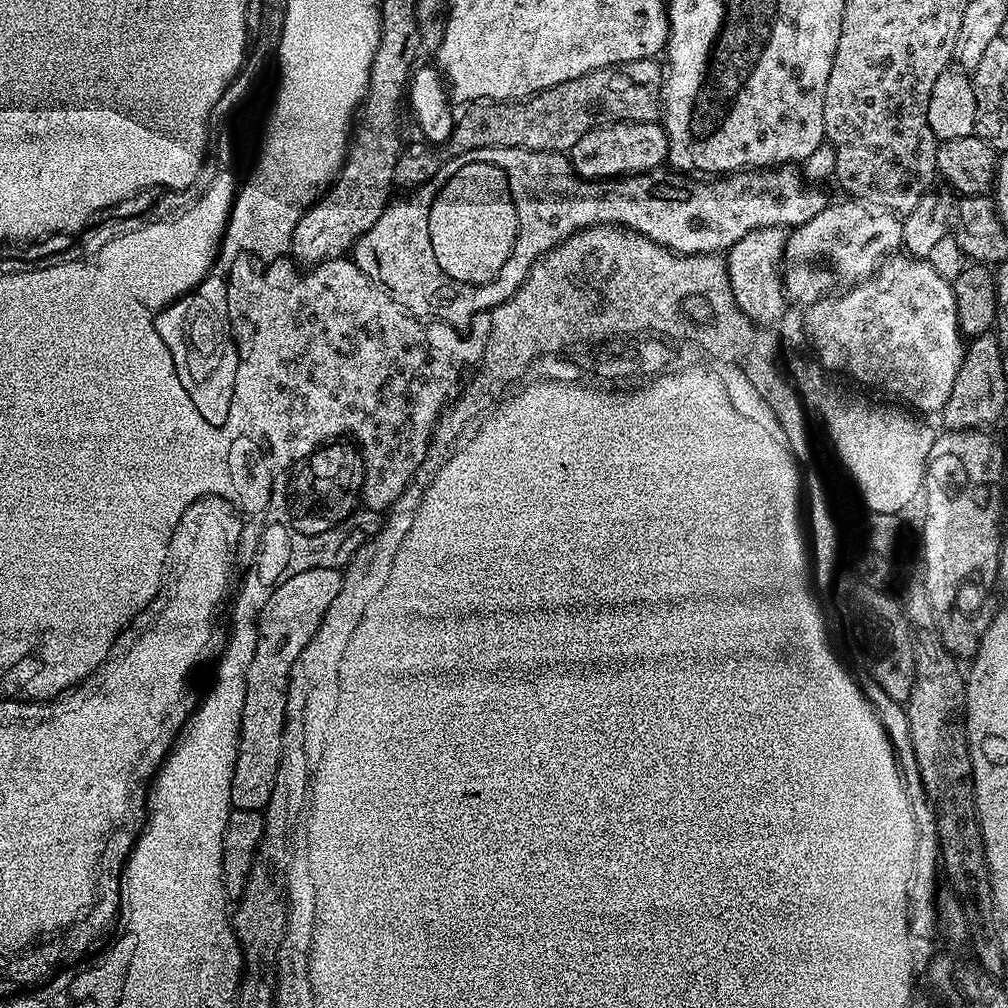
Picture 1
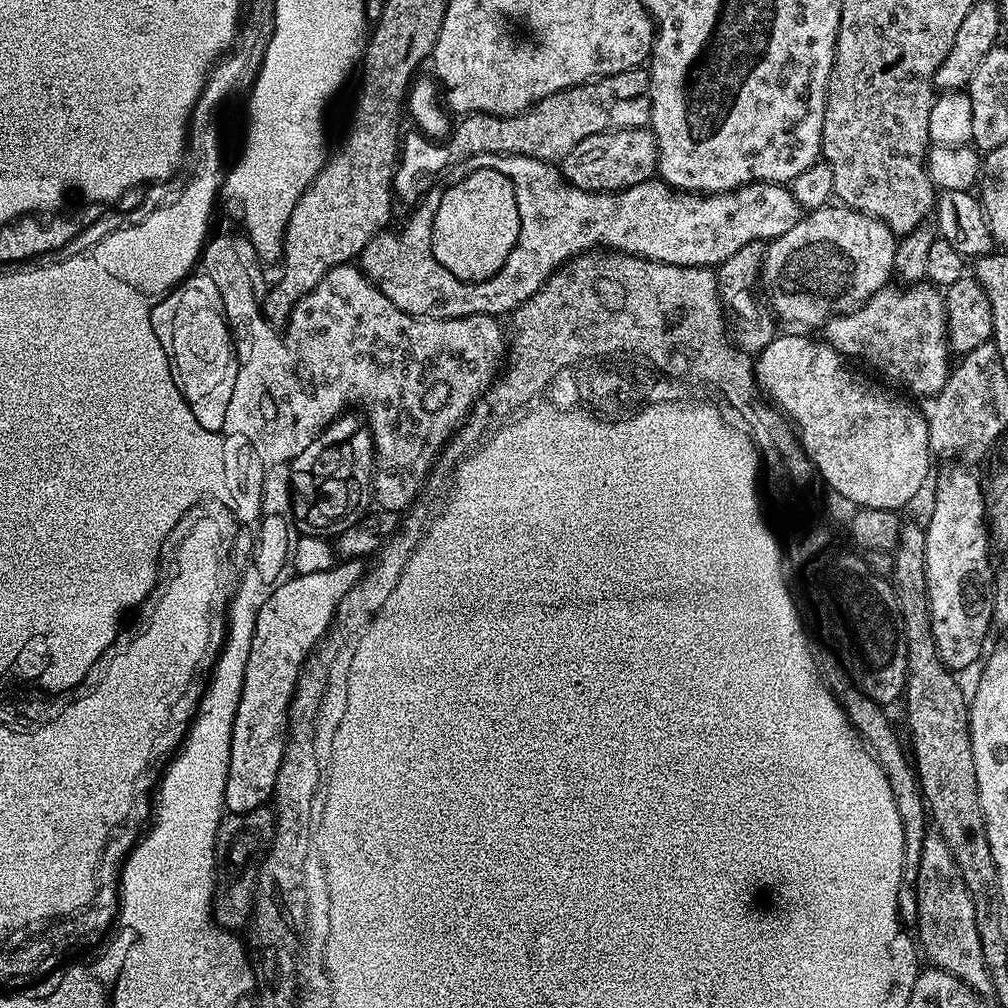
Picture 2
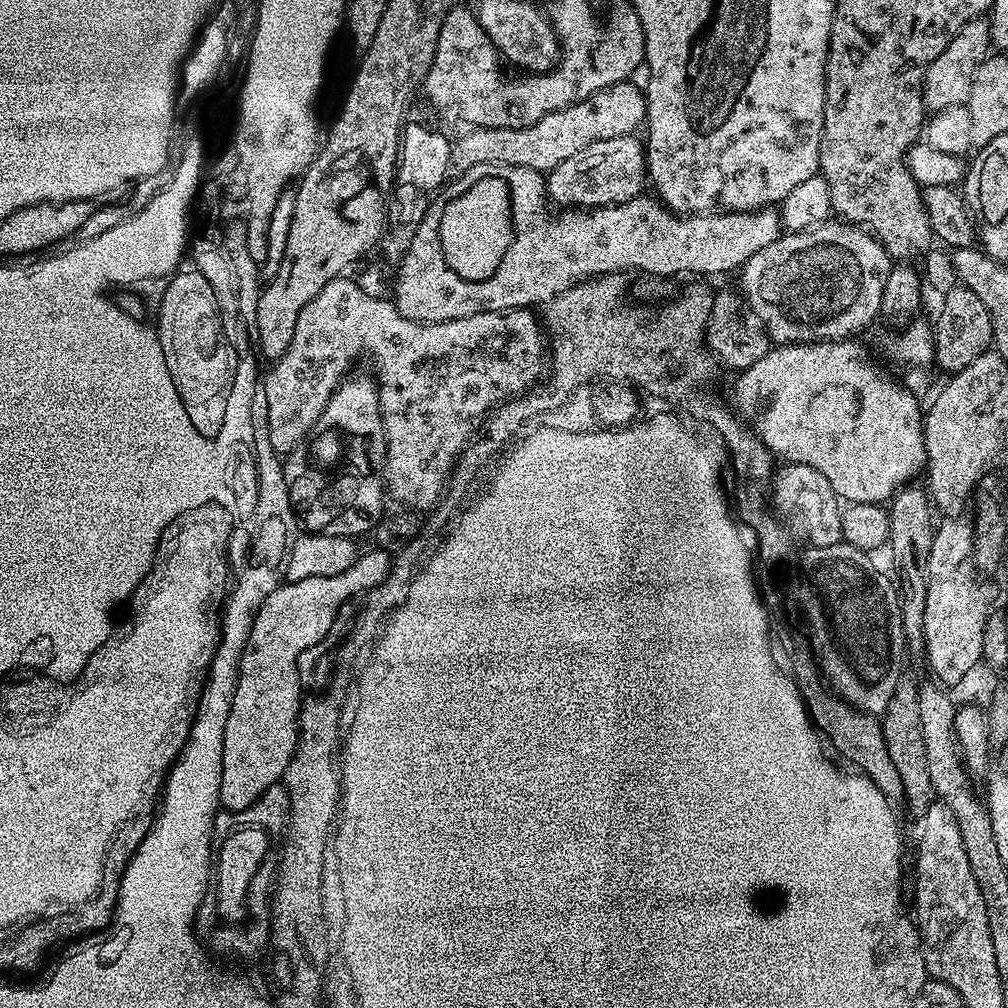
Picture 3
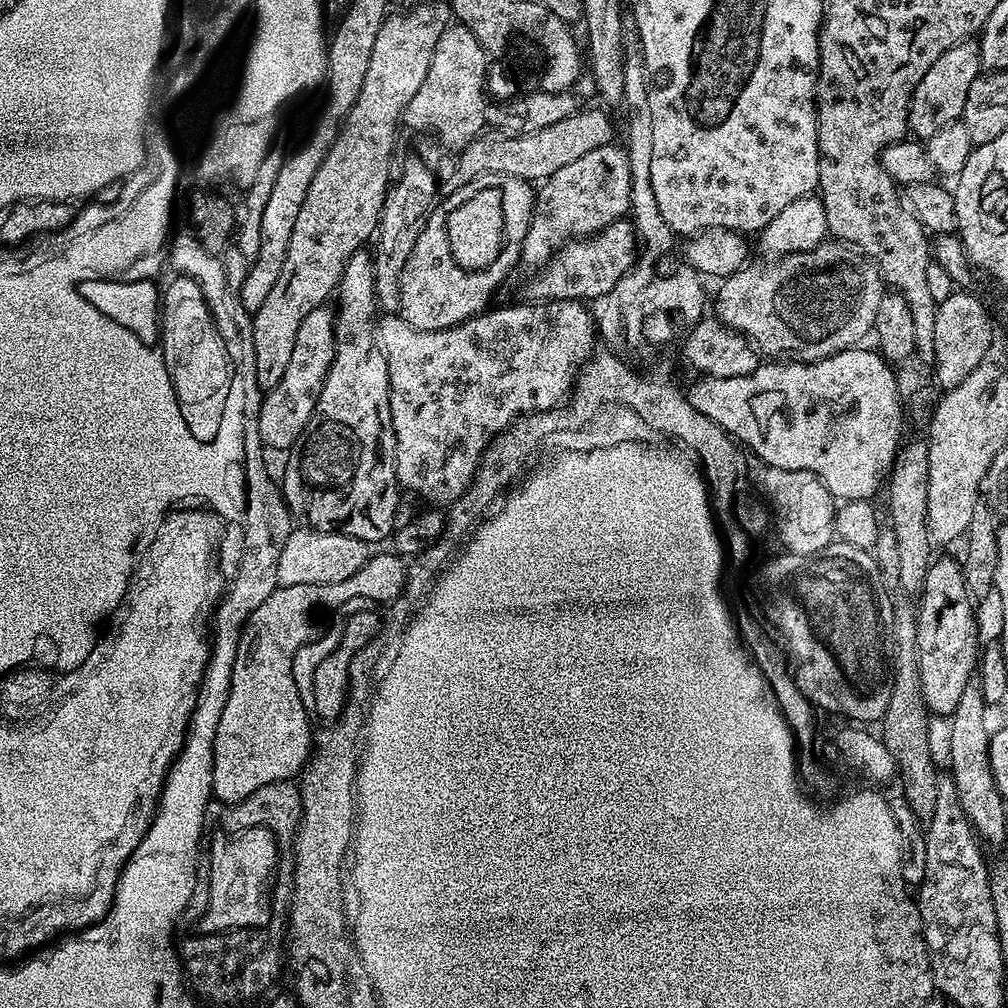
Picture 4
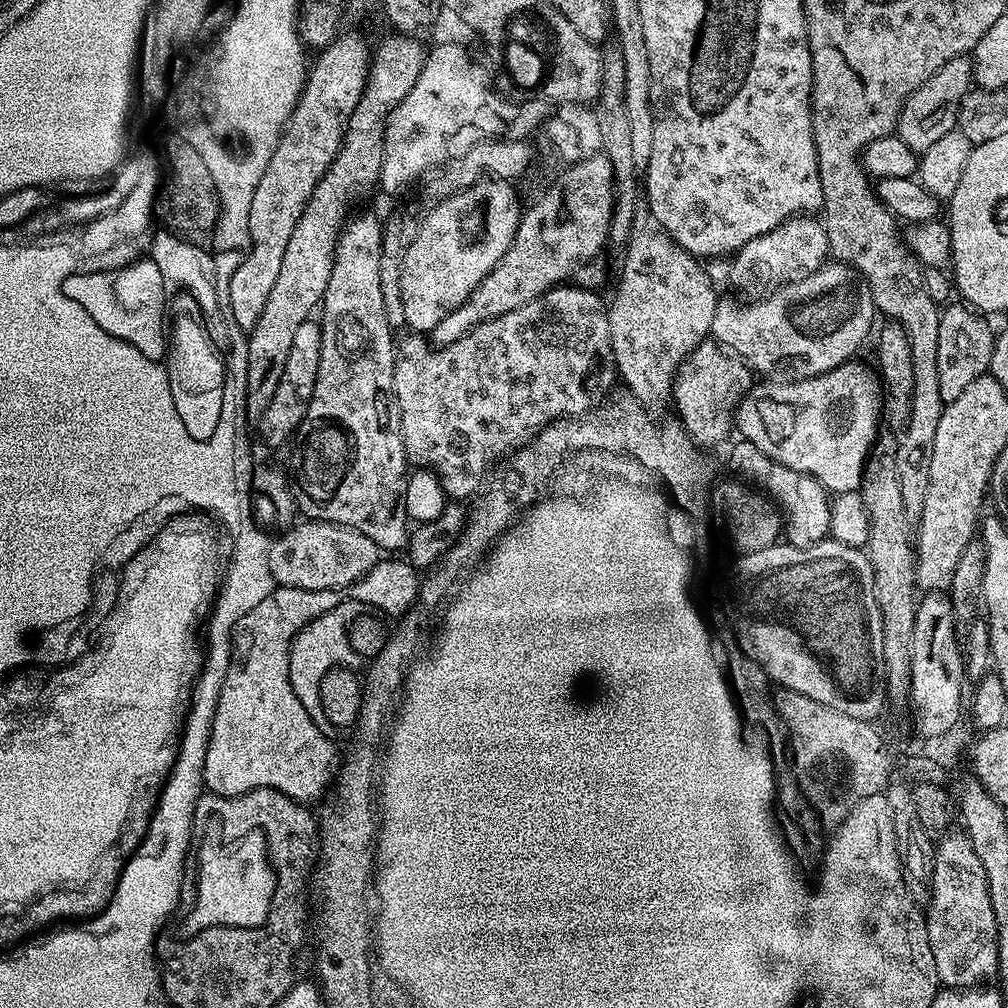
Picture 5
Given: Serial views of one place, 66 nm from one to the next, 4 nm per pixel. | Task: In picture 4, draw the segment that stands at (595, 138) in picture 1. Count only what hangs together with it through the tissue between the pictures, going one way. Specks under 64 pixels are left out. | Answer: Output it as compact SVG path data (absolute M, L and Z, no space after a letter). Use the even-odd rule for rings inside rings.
M613 142L610 144L603 144L598 146L598 150L590 150L590 154L582 154L582 158L577 158L575 162L570 162L566 166L562 166L562 170L554 170L554 174L550 174L550 178L543 181L539 185L538 191L534 196L534 203L532 206L532 217L528 223L528 229L526 230L526 238L522 242L522 250L520 251L519 263L525 264L528 268L536 268L532 270L540 270L547 265L548 261L553 259L556 255L556 251L559 248L564 247L569 241L575 242L581 238L587 238L589 236L595 236L598 232L603 232L606 226L610 226L616 220L625 219L629 215L632 203L630 202L630 162L628 161L628 153L623 147L618 146L619 143Z

